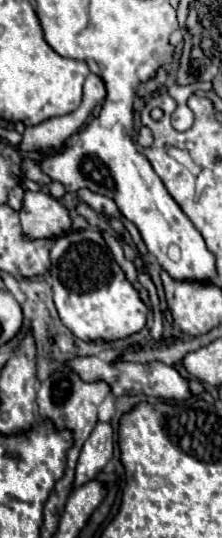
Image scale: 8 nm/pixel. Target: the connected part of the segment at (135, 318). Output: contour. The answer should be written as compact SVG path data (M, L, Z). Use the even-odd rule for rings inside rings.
M81 229L81 231L69 231L55 239L51 247L51 285L53 285L53 299L61 317L61 323L71 329L71 333L83 341L117 341L125 339L145 327L147 321L147 305L141 301L139 291L135 285L125 277L123 269L115 261L111 249L107 247L107 241L103 239L101 231L95 229Z

